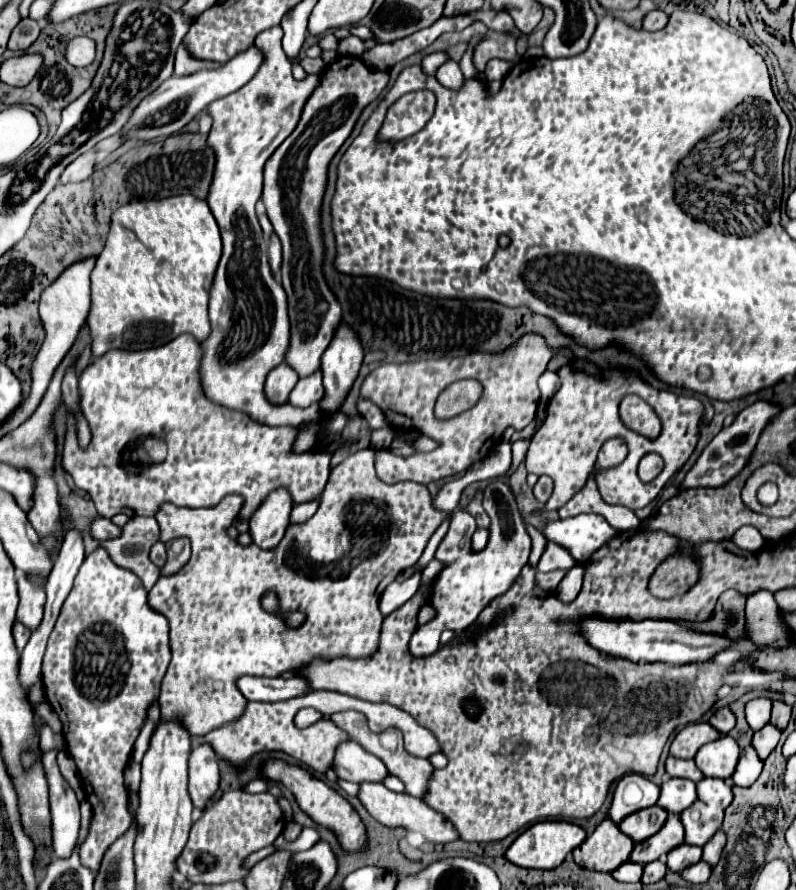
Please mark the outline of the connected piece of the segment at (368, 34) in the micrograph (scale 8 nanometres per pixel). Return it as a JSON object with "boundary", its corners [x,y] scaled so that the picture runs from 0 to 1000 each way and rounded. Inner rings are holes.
{"boundary":[[[445,29],[445,31],[440,31],[440,36],[442,36],[445,40],[452,40],[455,45],[459,45],[461,56],[472,51],[467,34],[465,34],[465,31],[460,29]]]}

